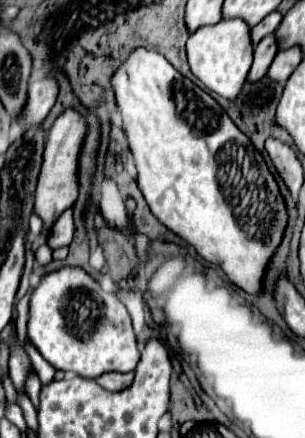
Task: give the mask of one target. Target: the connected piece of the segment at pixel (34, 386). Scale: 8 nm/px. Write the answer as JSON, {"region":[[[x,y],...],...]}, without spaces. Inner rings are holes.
{"region":[[[32,372],[26,380],[26,393],[29,395],[36,411],[39,409],[39,394],[41,391],[42,384],[39,377],[35,372]]]}

